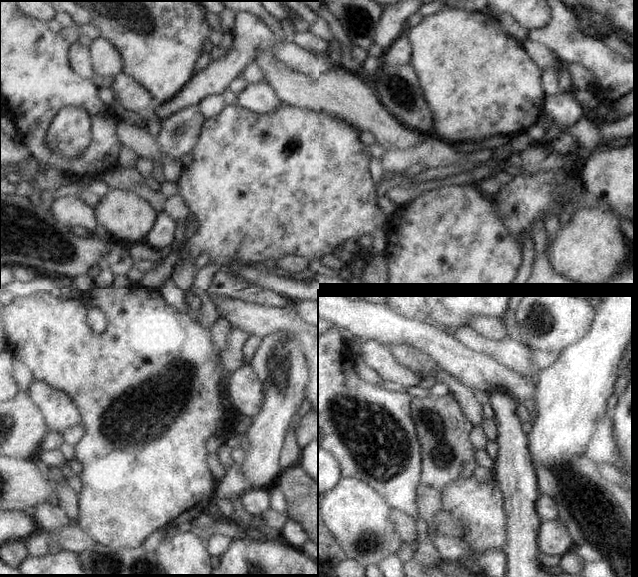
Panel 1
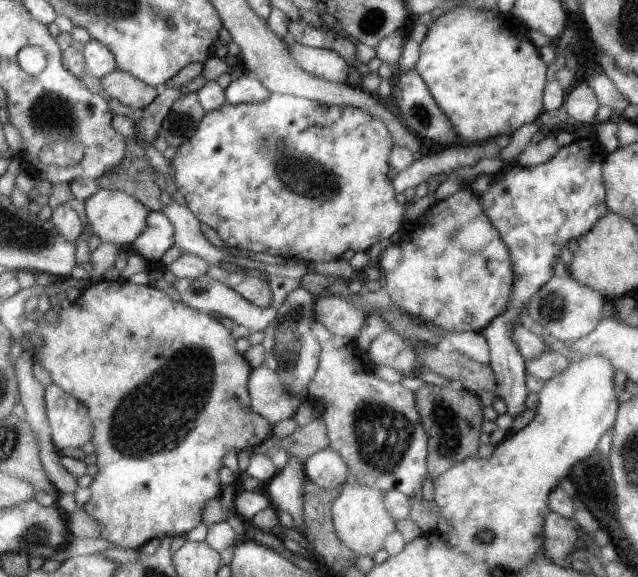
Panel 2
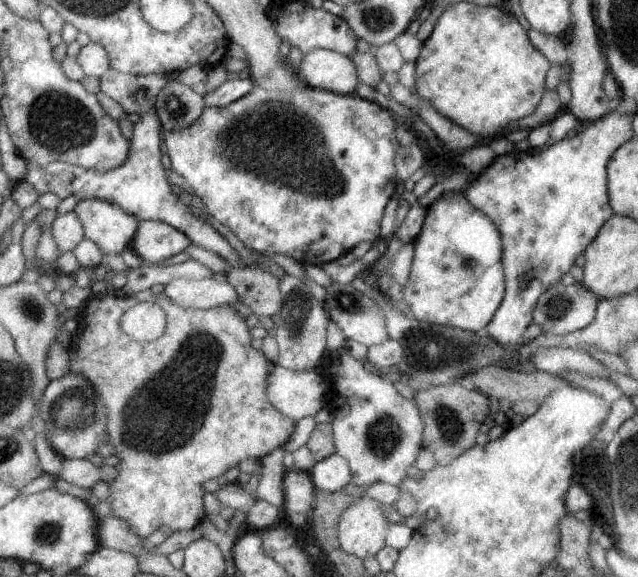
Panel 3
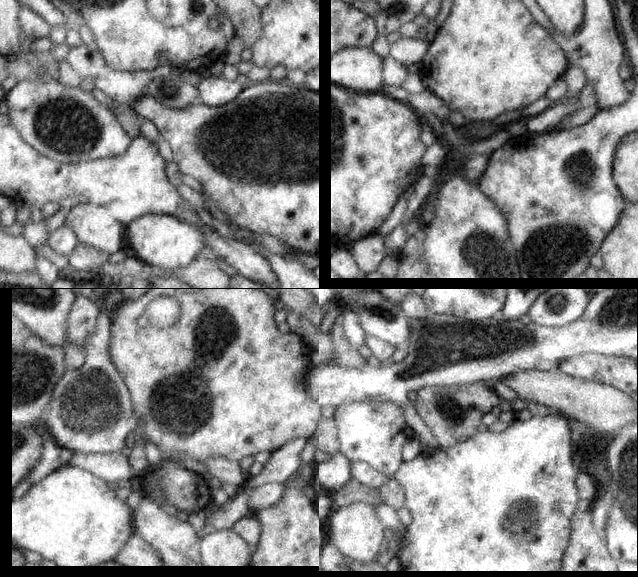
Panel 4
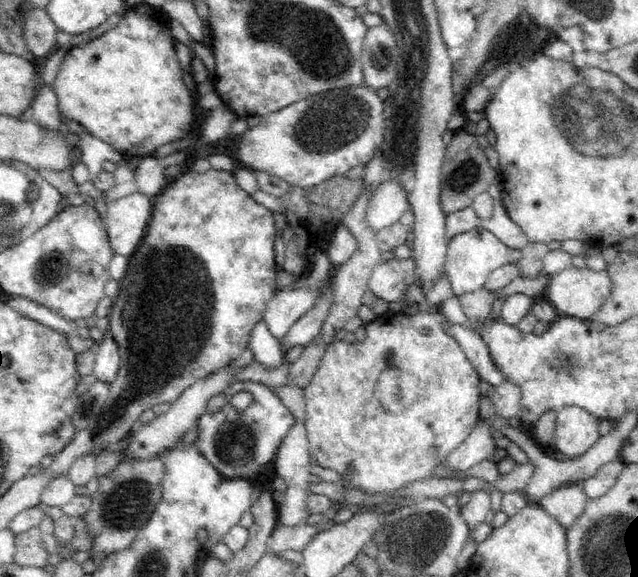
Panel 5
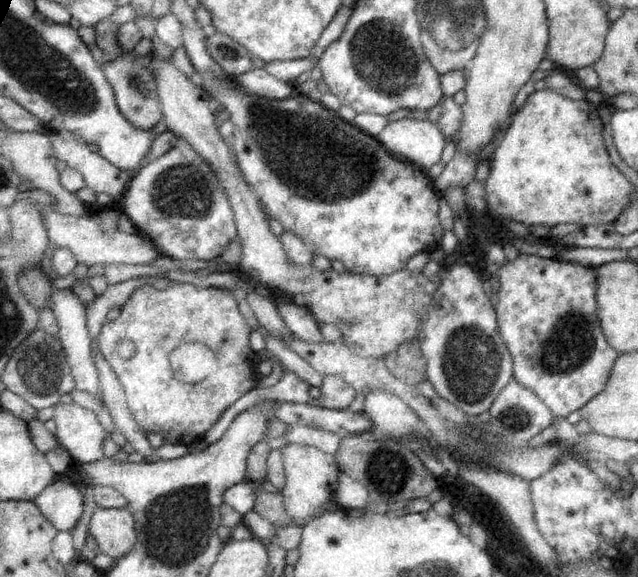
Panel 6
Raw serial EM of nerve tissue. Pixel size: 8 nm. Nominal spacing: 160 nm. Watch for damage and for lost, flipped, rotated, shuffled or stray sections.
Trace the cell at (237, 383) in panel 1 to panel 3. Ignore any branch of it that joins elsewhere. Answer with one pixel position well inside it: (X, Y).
(295, 394)

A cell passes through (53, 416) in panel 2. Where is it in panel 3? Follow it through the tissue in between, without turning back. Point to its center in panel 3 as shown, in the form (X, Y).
(73, 415)

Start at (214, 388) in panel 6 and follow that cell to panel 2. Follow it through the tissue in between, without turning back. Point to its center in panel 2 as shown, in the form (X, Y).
(167, 393)

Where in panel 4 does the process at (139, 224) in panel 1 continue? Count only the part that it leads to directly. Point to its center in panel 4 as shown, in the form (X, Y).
(106, 235)

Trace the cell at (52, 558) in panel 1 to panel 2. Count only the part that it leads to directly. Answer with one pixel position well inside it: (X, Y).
(83, 570)

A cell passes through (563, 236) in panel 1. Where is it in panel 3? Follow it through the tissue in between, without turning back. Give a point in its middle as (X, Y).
(622, 258)

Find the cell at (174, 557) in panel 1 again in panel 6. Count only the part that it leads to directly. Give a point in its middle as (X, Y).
(112, 530)

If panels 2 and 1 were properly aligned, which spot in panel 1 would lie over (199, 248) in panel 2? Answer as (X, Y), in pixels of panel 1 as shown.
(200, 249)

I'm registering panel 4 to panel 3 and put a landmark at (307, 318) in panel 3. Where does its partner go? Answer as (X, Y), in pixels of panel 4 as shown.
(318, 307)

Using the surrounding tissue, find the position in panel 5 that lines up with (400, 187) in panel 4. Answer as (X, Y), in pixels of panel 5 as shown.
(241, 205)

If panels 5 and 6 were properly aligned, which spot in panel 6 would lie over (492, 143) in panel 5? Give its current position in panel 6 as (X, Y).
(409, 508)

